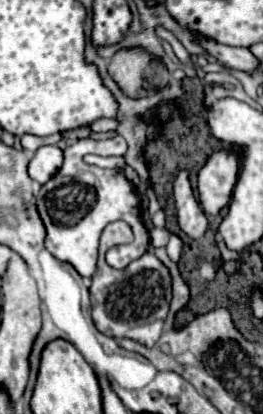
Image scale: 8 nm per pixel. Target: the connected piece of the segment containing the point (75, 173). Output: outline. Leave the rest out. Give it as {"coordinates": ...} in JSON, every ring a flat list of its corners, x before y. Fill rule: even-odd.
{"coordinates":[[114,136,110,140,78,140,74,146,68,146,64,150,64,164,50,178,42,188,36,198,40,218,44,220,46,226,46,248,50,254,54,254,58,260,64,260,72,264,80,276,90,278,96,270,98,258,98,240,102,230,114,222,114,220,124,220,132,226,134,240,124,246,114,246,108,252,108,264,112,268,126,268,132,260,140,258,142,254,148,252,150,238,148,230,144,228,140,220,140,200,136,194,136,188,128,182,122,170,106,170,98,166,90,166,84,162,84,156,88,152,112,152,114,154,124,154,128,150,128,144,122,136]]}

